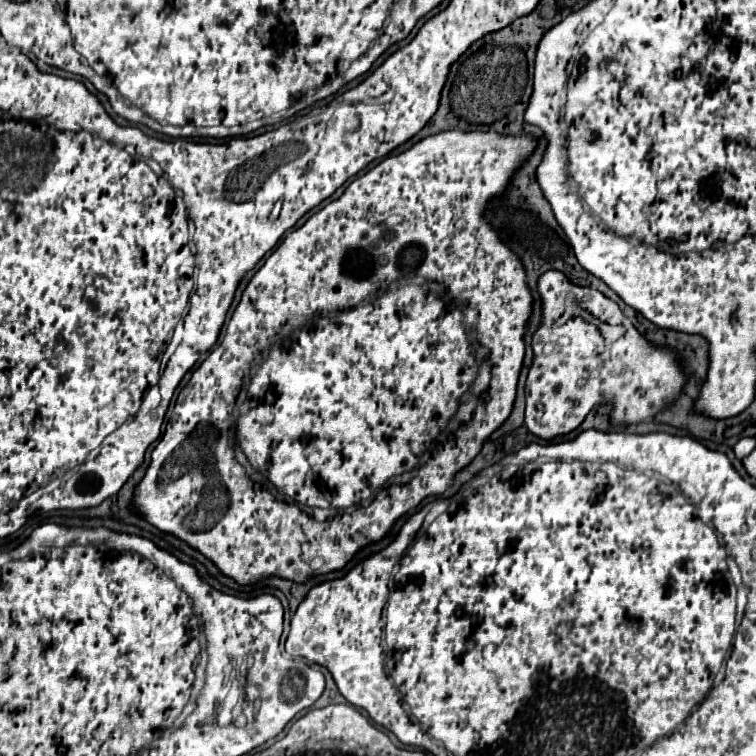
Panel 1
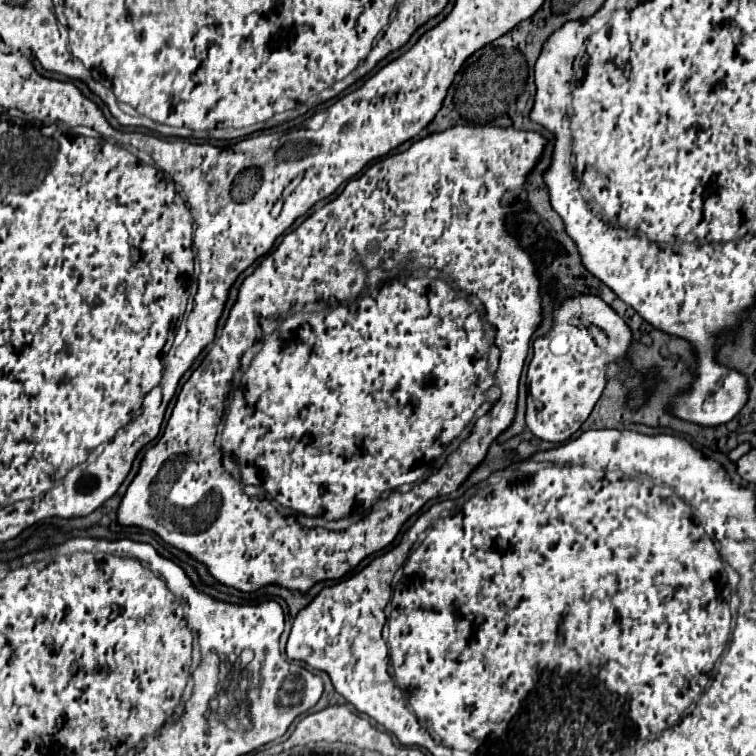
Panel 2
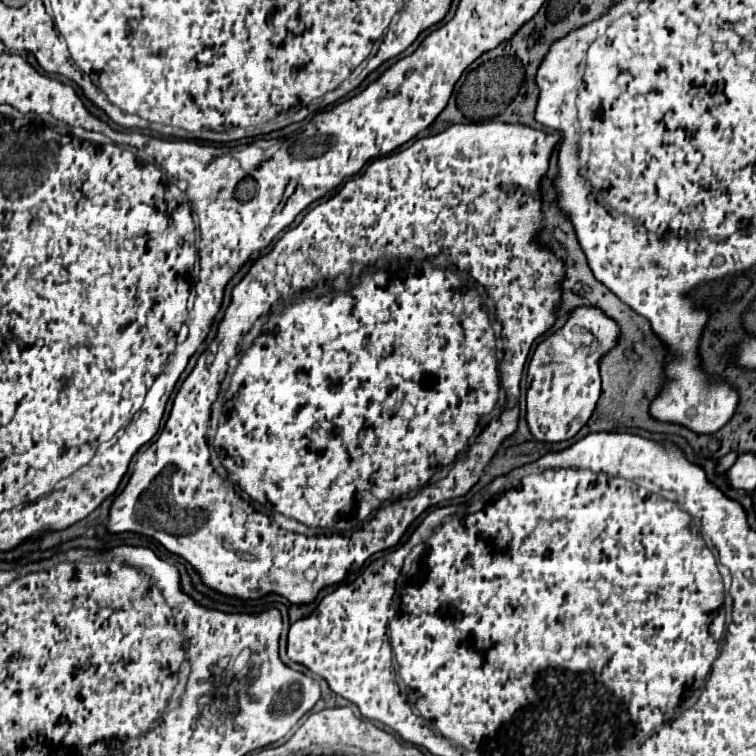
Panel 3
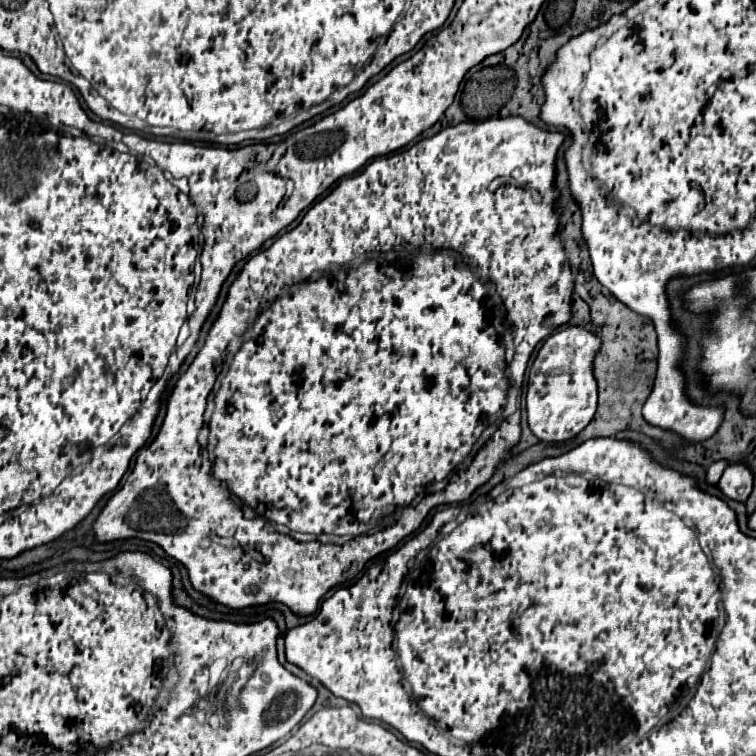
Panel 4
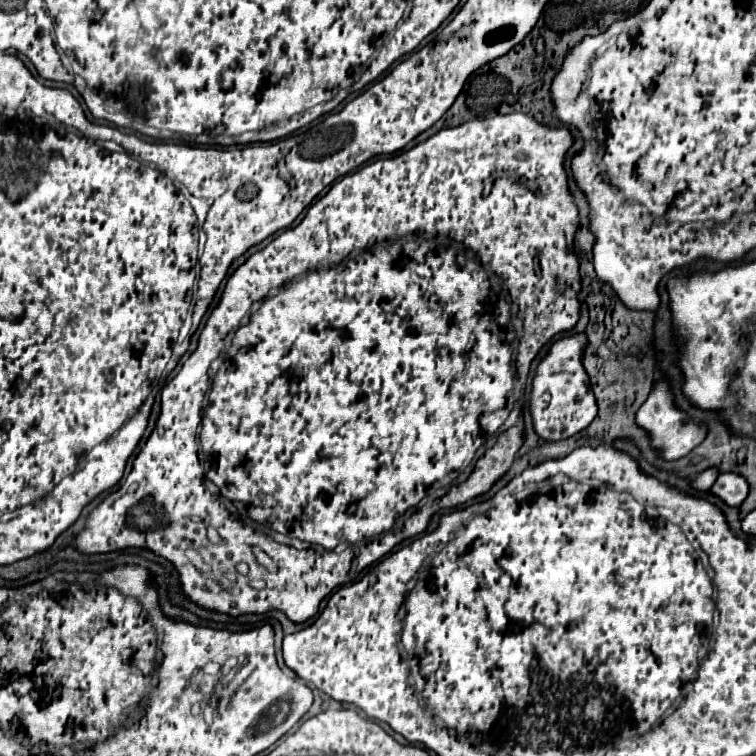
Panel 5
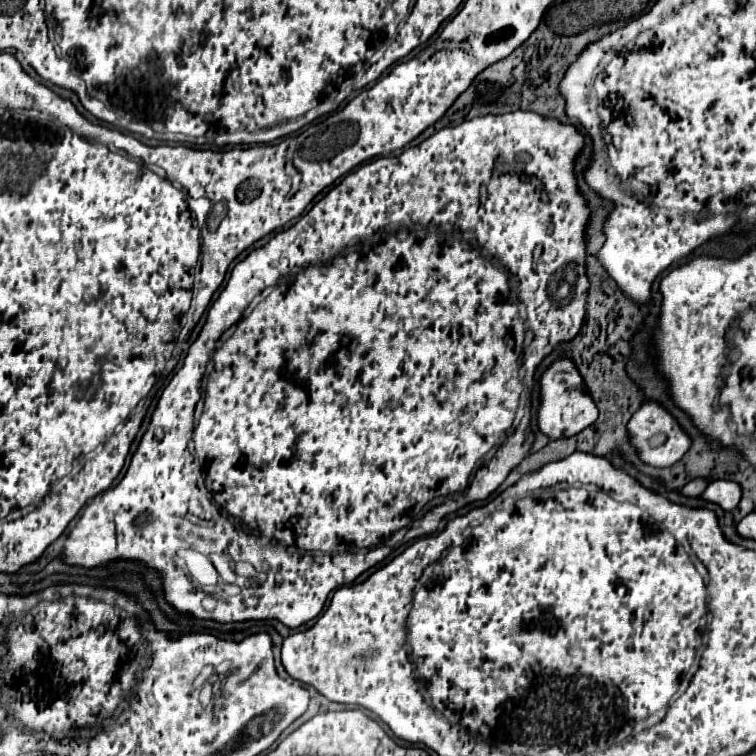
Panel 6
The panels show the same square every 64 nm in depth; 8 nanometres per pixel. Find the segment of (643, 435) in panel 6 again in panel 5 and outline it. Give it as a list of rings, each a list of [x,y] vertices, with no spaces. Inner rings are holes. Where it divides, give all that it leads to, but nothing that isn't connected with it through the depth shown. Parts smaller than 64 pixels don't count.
[[[658,380],[656,388],[650,392],[648,400],[640,406],[640,410],[636,412],[636,424],[648,432],[650,436],[650,446],[658,452],[658,456],[662,460],[678,460],[682,456],[686,456],[696,444],[700,444],[706,436],[706,428],[696,426],[694,422],[688,420],[686,412],[680,412],[674,402],[672,402],[672,394],[670,388],[664,380]]]

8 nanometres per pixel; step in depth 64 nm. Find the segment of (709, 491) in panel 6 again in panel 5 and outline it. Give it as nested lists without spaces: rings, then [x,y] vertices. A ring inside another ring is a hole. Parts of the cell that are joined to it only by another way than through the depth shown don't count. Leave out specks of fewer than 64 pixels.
[[[720,474],[710,492],[728,506],[740,506],[748,496],[748,482],[738,474]]]

